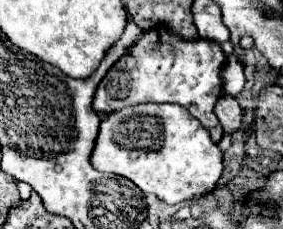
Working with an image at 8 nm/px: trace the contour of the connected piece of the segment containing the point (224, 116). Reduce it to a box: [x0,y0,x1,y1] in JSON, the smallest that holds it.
[215,94,243,134]

